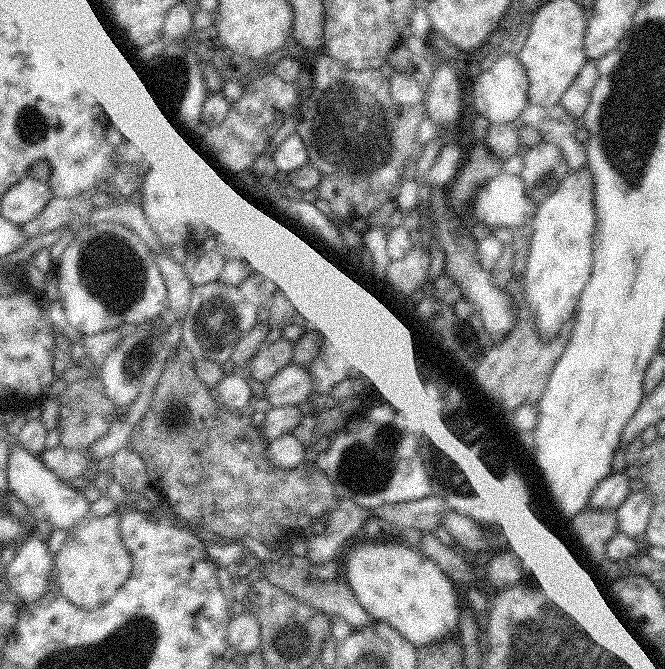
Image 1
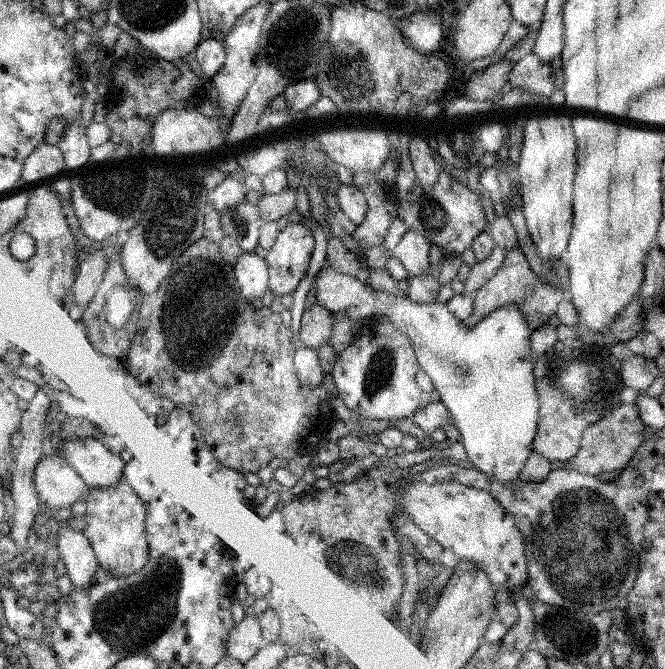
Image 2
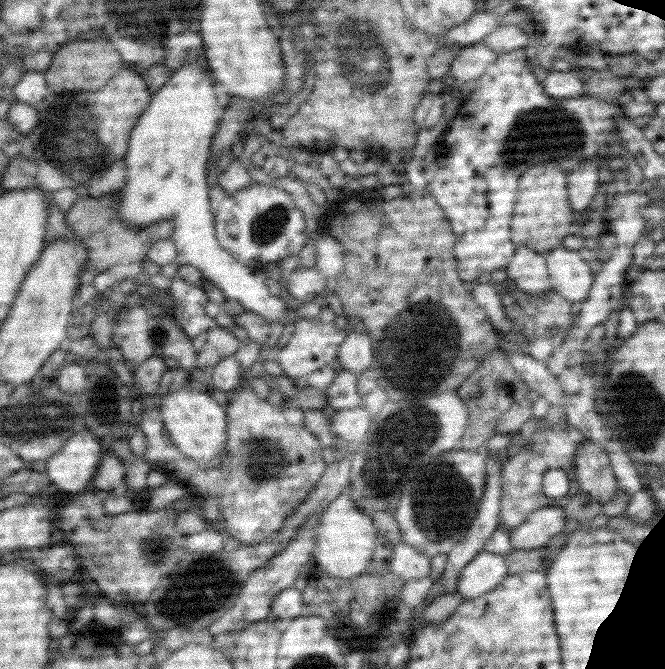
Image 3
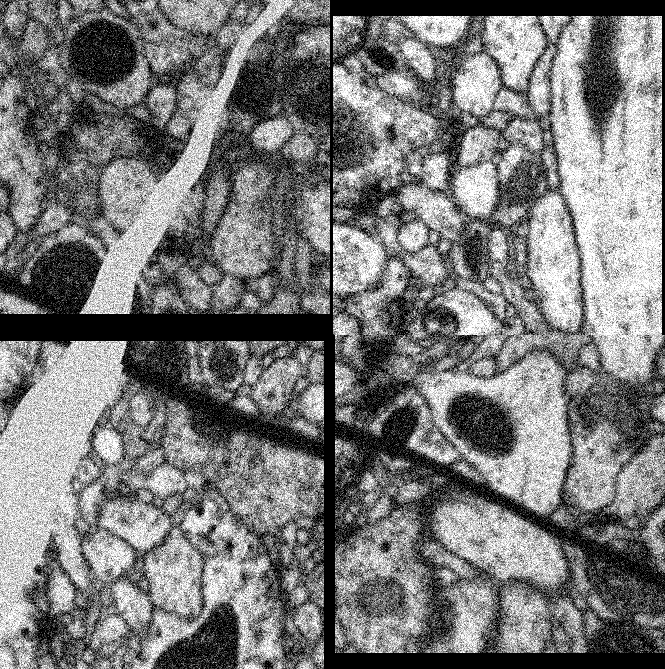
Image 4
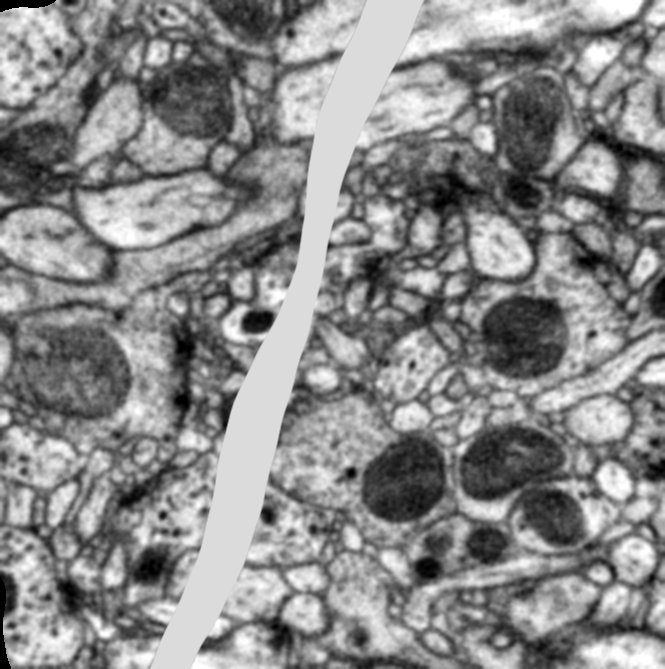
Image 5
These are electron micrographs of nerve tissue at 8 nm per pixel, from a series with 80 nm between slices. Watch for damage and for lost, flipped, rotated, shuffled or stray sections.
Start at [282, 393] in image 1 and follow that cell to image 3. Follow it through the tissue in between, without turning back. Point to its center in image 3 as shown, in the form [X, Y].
[166, 155]

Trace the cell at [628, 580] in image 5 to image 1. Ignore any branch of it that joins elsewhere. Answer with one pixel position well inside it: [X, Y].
[28, 198]

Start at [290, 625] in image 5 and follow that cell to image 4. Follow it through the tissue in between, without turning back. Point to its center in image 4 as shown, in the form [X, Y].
[109, 558]

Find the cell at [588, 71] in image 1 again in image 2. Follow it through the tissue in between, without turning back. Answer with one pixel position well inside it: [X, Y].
[549, 41]

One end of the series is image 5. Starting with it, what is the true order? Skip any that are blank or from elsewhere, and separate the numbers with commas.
5, 3, 2, 4, 1

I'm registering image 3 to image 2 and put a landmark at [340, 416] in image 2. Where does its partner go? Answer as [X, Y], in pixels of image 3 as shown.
[312, 206]

